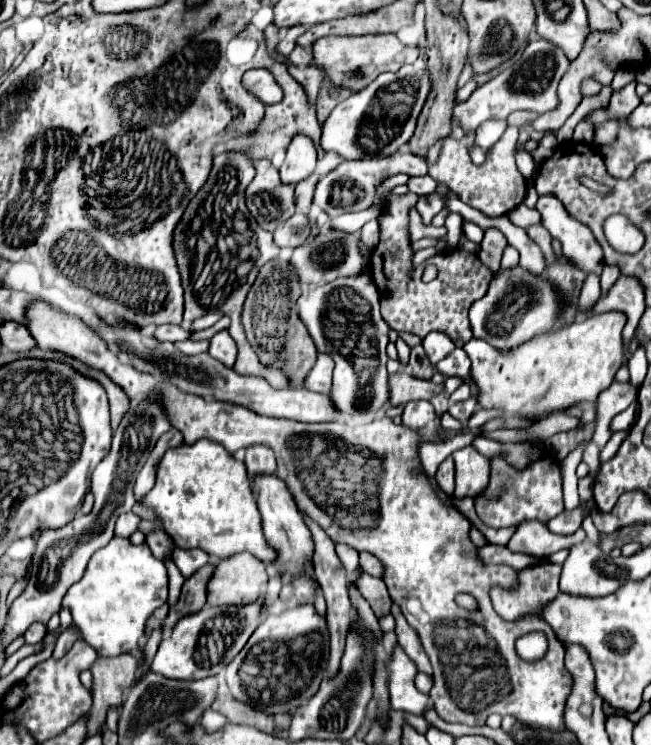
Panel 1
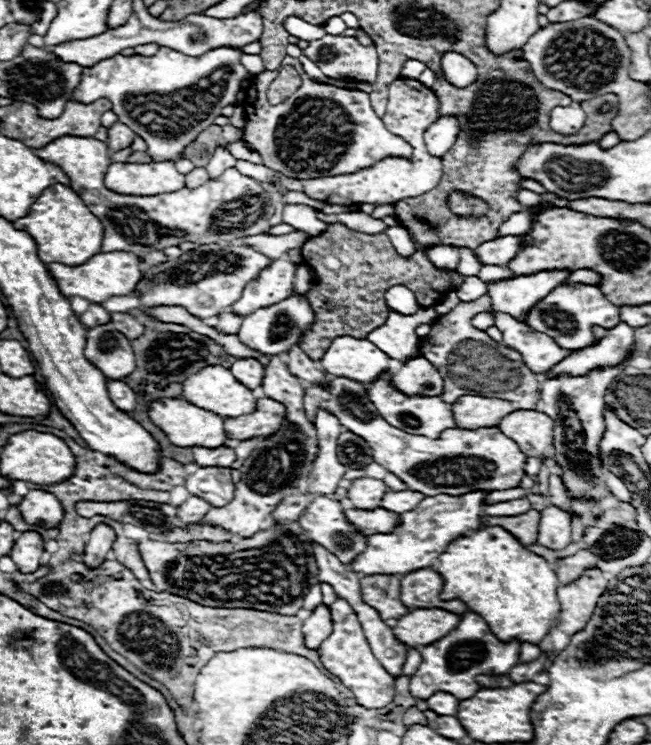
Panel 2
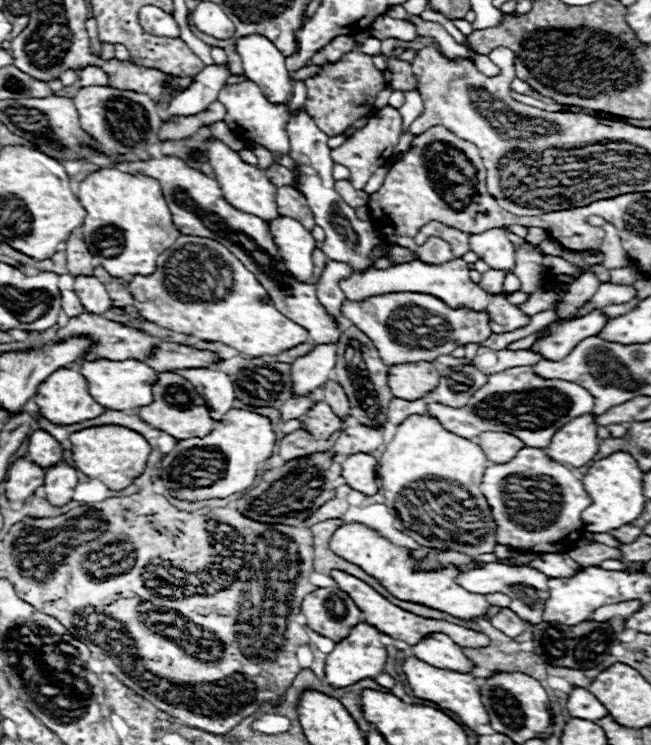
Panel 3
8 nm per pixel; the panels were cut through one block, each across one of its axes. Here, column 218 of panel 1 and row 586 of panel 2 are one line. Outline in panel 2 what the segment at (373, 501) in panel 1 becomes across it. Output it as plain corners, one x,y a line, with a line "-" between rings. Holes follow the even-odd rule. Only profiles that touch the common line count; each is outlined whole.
420,568
420,572
410,572
408,576
402,578
400,584
400,594
404,600
404,606
408,608
444,608
456,614
464,614
468,610
468,606
462,600
440,600
440,592
444,586
444,578
440,576
440,572
432,570
432,568

